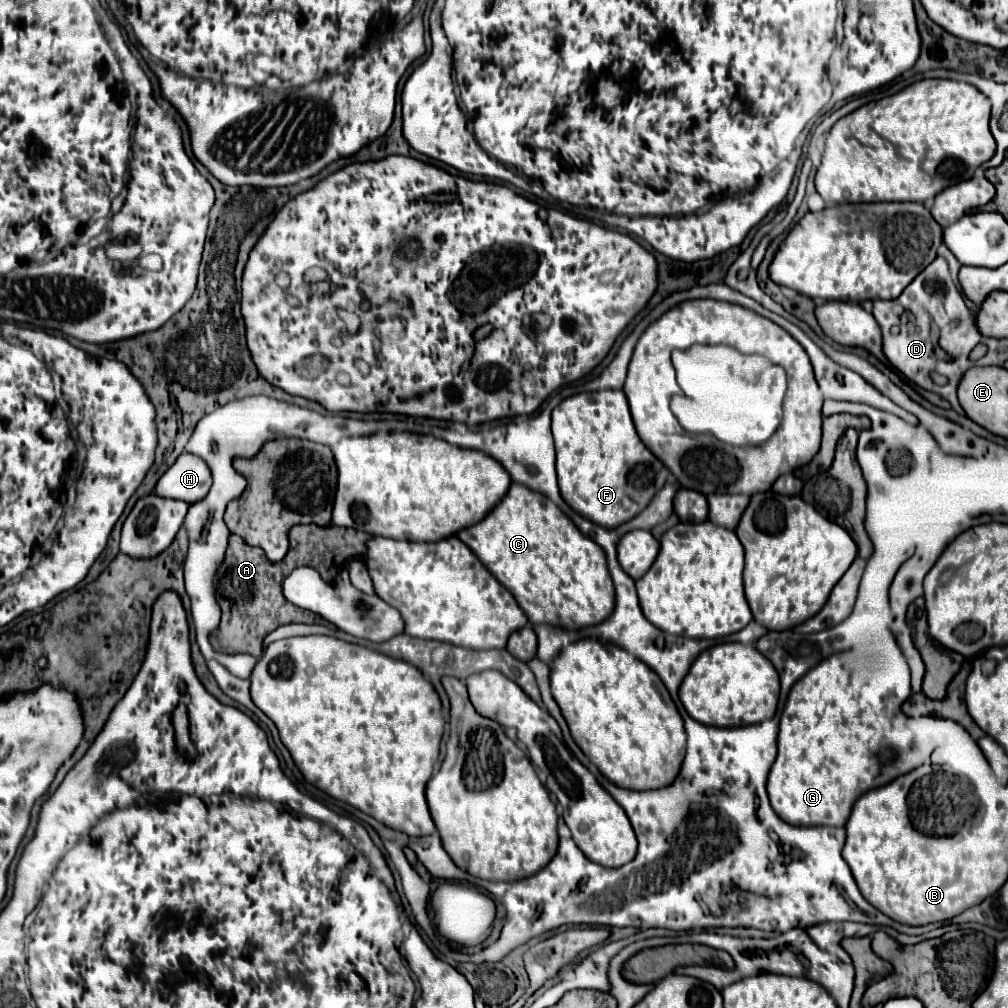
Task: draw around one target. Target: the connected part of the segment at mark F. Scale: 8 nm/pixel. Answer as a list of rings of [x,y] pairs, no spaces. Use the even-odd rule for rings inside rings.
[[[622,390],[582,392],[566,398],[552,410],[552,434],[562,498],[572,510],[598,526],[616,528],[632,520],[666,484],[668,468],[638,438]],[[638,464],[648,468],[644,482],[628,476]]]

